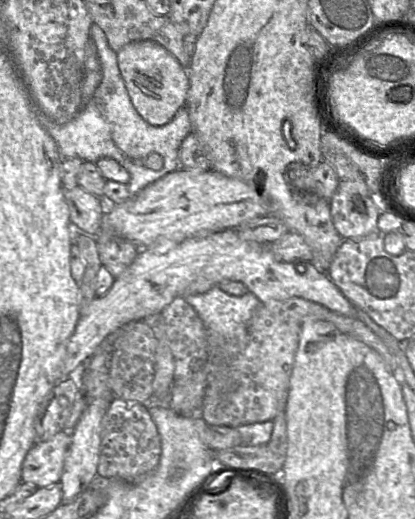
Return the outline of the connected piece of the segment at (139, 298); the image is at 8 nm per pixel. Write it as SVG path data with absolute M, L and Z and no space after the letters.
M236 229L193 236L181 243L159 239L154 245L139 249L133 263L115 279L111 288L104 295L96 296L90 303L81 307L78 322L67 345L63 378L69 378L76 368L84 367L84 364L107 336L117 331L121 326L136 320L154 320L174 299L178 297L186 299L206 293L224 280L243 283L261 304L270 300L300 297L320 304L333 312L357 318L358 308L342 294L326 271L323 271L317 264L279 261L267 244L244 240Z

